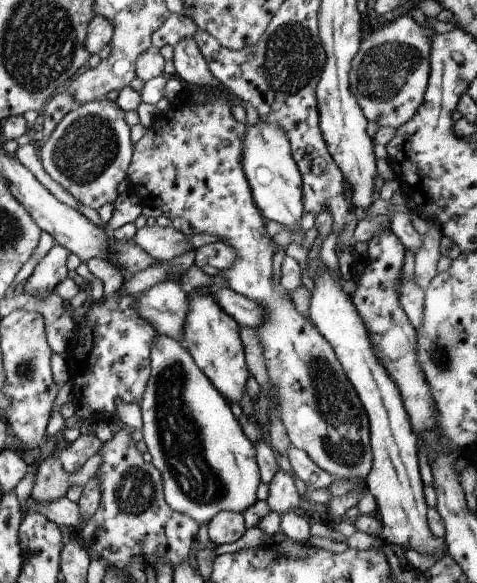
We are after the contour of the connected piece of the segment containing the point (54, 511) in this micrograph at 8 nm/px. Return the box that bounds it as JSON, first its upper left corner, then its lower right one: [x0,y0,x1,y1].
[25,495,84,532]

